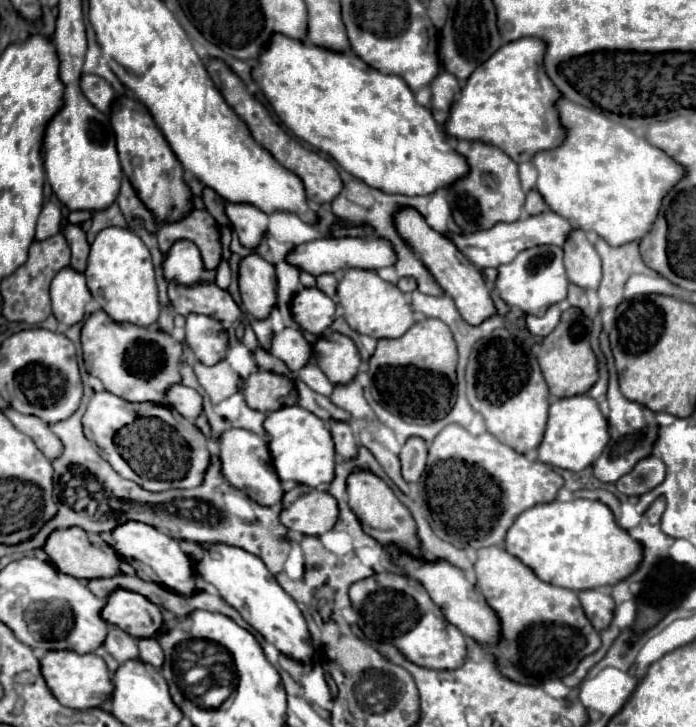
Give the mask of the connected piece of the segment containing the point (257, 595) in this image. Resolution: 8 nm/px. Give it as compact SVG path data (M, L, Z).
M212 544L206 546L202 552L202 560L196 560L194 572L208 584L216 586L220 596L240 612L240 616L256 628L266 642L274 644L282 654L300 660L301 664L308 664L315 659L315 650L306 626L306 620L296 606L296 602L282 590L282 586L274 580L274 576L268 572L264 562L230 544Z

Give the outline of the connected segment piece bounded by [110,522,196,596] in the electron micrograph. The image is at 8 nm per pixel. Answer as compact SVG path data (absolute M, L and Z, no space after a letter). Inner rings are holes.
M126 522L116 526L110 536L116 540L114 550L120 556L120 560L132 564L132 568L136 570L136 574L146 580L146 582L156 582L162 584L164 588L190 596L190 592L196 590L194 586L194 572L192 572L192 564L194 560L182 552L182 548L178 546L178 540L158 532L156 528L142 524L142 522Z

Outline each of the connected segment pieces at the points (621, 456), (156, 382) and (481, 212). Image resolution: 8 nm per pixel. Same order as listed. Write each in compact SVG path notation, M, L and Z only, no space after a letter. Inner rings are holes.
M602 332L600 334L600 350L606 356L606 368L608 368L608 404L610 404L610 414L608 414L608 424L610 424L610 442L606 444L602 456L592 464L594 476L600 482L616 482L620 476L624 476L626 472L630 472L630 468L634 468L634 464L642 458L650 454L650 448L654 444L654 436L658 434L658 424L654 420L654 412L650 412L646 406L638 404L638 402L630 402L620 394L618 388L618 376L616 376L616 368L614 368L614 358L610 352L610 344L608 344L608 334Z
M98 310L90 314L80 334L84 350L84 366L90 376L102 380L104 388L130 402L160 402L166 388L180 382L180 354L182 346L170 334L148 330L134 324L118 324Z
M460 140L456 152L466 158L470 170L446 188L446 200L452 208L452 218L464 234L488 230L498 222L516 222L520 218L526 194L520 188L518 164L498 148L482 142Z

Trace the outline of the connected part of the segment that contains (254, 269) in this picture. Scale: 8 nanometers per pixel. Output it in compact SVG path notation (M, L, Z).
M252 252L240 260L238 288L242 308L252 318L266 318L276 304L276 272L274 266L260 254Z

